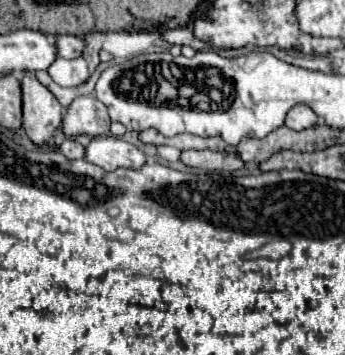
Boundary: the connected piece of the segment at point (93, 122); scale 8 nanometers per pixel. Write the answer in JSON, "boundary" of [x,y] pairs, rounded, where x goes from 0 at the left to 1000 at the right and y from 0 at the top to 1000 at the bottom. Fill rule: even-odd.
{"boundary":[[[235,268],[217,273],[194,301],[177,341],[177,369],[188,386],[287,386],[316,380],[316,346],[322,341],[310,330],[304,296],[270,268]]]}

